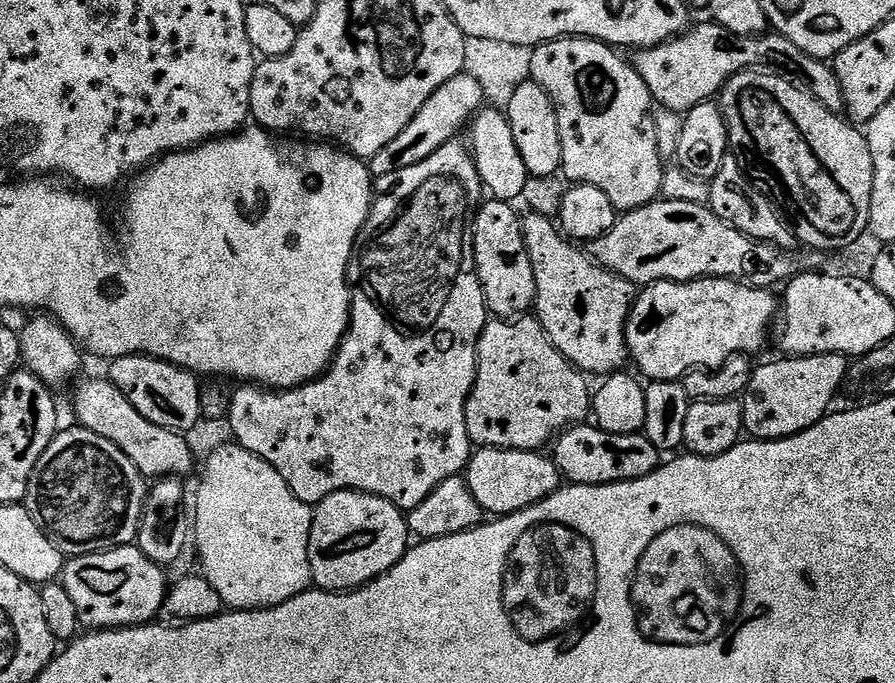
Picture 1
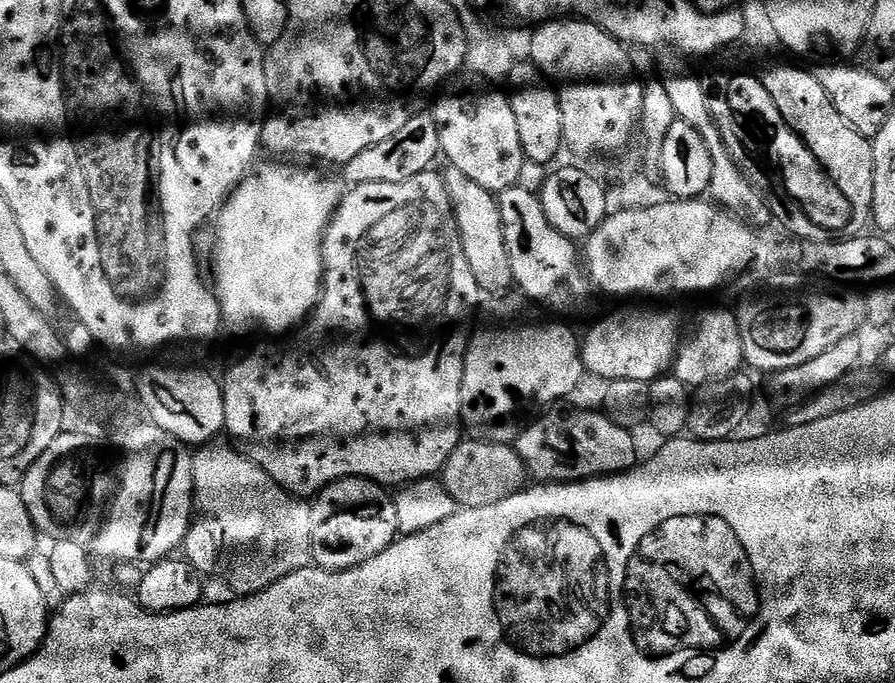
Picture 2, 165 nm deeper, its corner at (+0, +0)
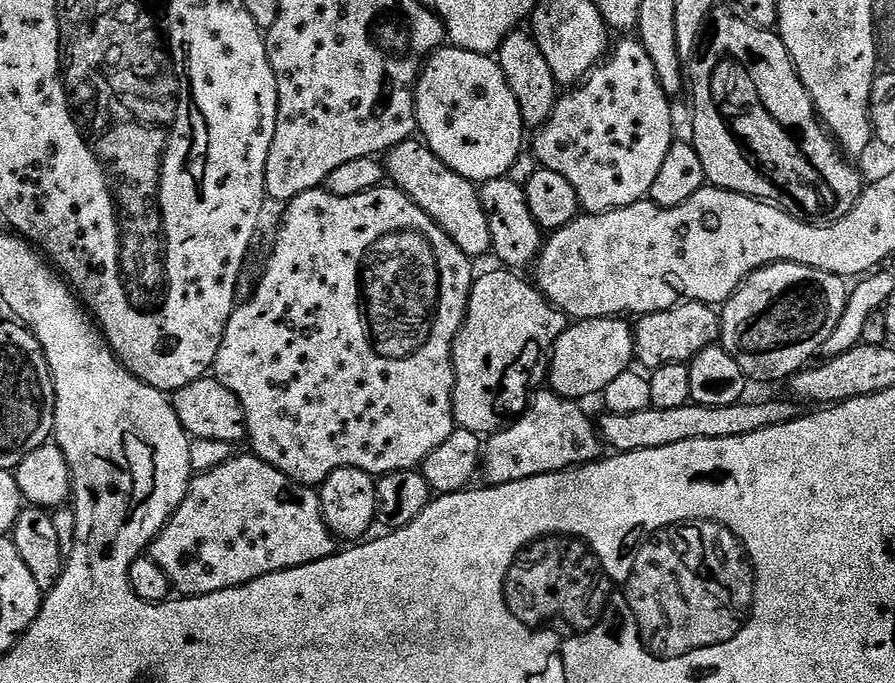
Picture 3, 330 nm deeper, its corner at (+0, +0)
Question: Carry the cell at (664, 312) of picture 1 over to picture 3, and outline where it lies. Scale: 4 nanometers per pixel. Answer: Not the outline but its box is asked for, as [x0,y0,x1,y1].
[547,316,636,402]

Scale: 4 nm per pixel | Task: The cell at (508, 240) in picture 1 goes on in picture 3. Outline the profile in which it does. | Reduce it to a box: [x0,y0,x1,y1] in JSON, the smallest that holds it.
[386,138,491,258]

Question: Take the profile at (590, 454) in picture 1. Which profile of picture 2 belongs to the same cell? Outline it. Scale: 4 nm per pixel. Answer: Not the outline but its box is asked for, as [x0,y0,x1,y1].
[514,408,637,484]

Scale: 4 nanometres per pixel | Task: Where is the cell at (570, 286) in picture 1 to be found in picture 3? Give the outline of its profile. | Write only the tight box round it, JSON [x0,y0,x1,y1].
[479,176,542,270]

